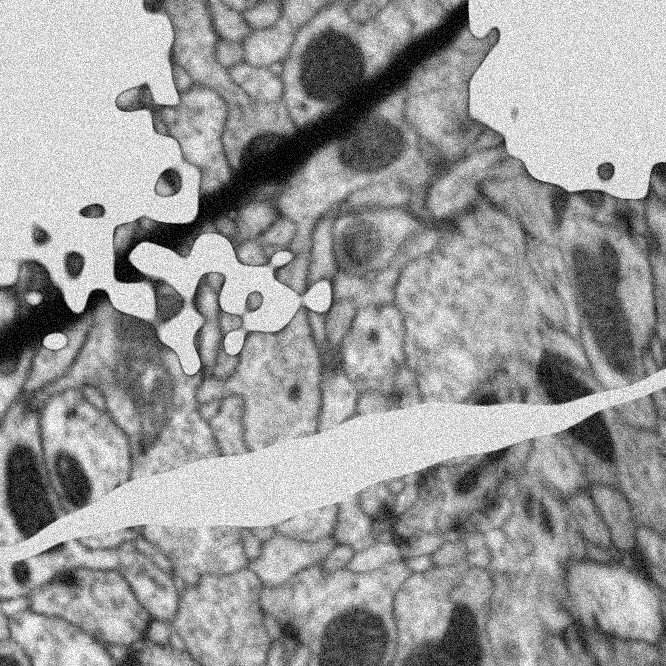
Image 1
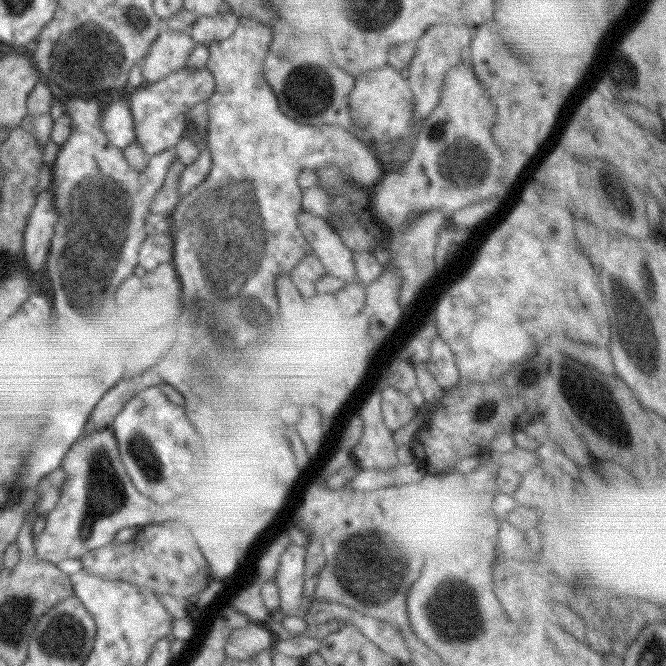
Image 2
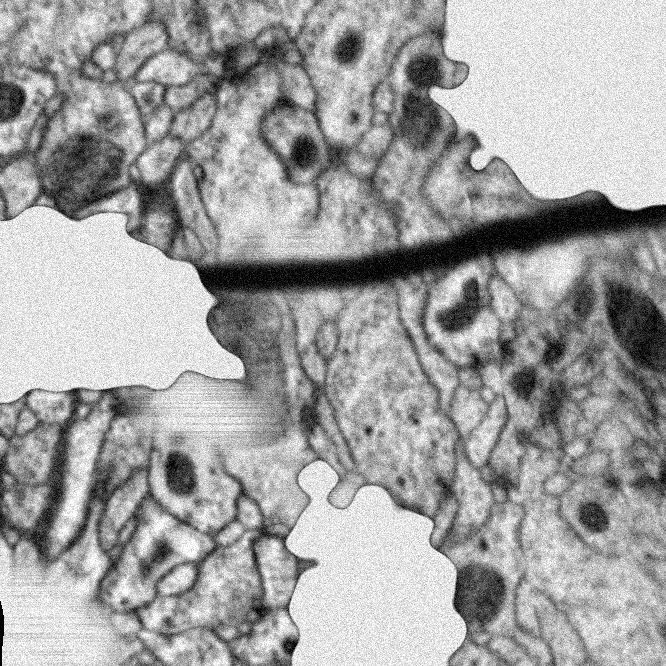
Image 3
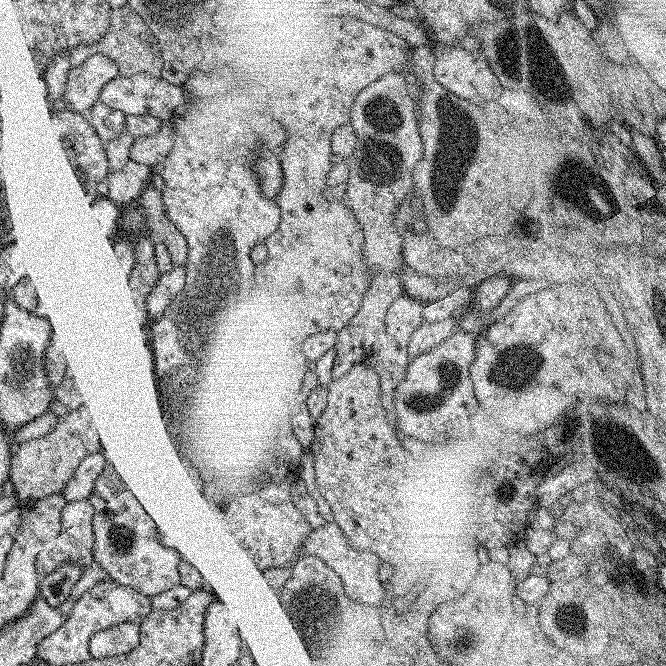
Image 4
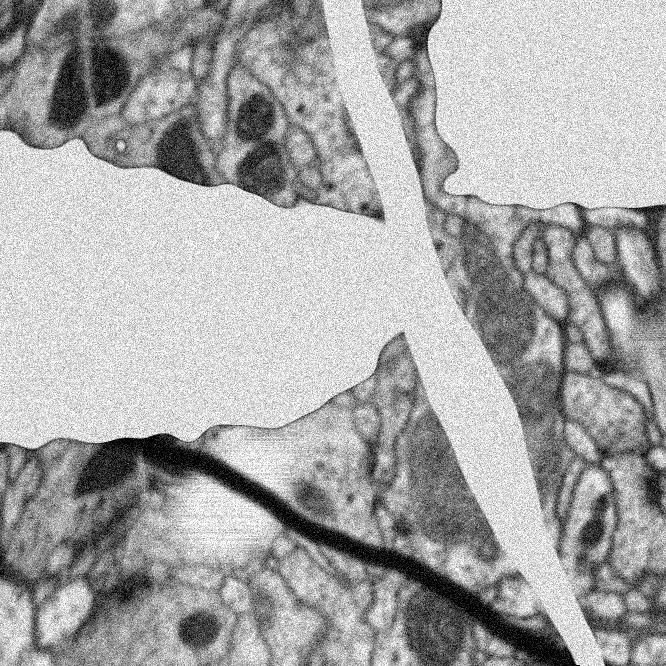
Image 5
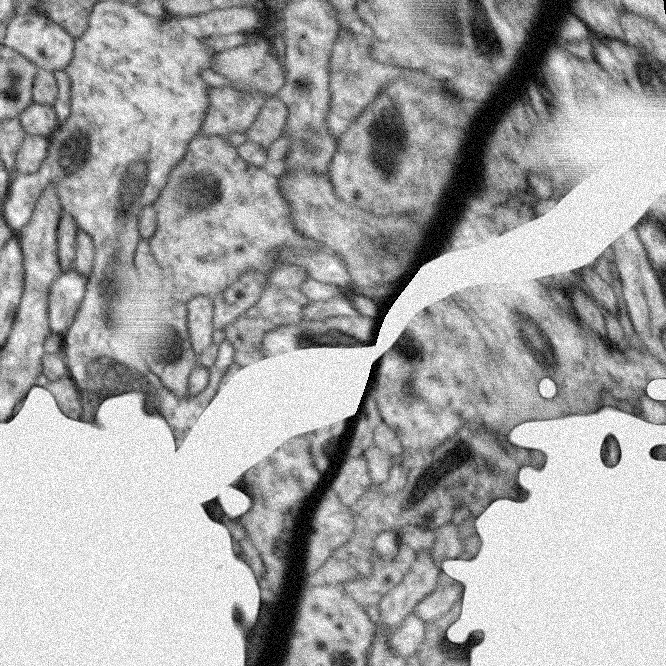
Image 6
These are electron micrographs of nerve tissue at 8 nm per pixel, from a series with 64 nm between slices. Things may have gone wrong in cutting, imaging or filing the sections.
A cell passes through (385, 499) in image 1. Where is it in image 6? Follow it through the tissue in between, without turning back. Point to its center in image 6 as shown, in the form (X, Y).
(353, 480)

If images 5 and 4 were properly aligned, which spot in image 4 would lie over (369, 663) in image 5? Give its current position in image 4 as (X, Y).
(387, 635)

